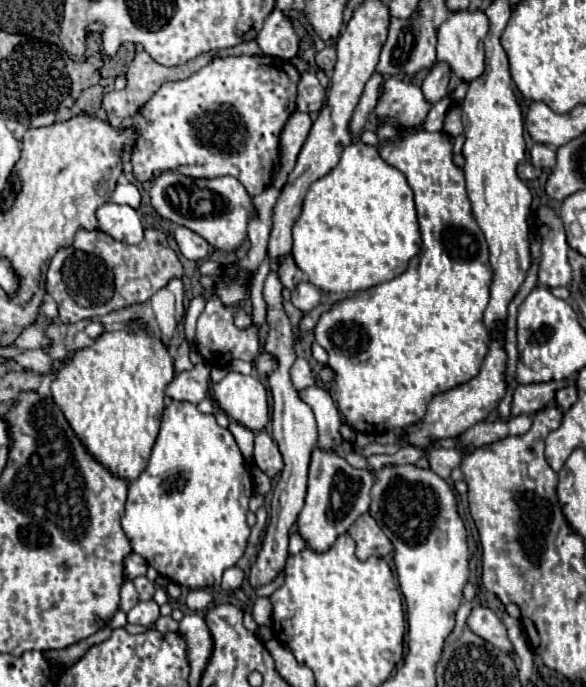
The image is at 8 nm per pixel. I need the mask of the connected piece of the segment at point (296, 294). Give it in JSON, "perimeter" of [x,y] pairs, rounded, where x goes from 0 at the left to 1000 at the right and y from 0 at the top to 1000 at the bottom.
{"perimeter":[[[512,410],[505,416],[505,422],[498,425],[498,443],[515,451],[519,457],[526,457],[529,451],[536,451],[546,443],[546,422],[539,416],[532,416],[529,410]]]}

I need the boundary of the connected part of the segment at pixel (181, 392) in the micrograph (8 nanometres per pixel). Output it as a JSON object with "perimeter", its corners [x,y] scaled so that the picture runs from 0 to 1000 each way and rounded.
{"perimeter":[[[334,530],[324,541],[304,541],[297,553],[287,559],[283,574],[294,582],[317,582],[328,588],[338,588],[352,579],[358,550],[358,533],[355,530]]]}

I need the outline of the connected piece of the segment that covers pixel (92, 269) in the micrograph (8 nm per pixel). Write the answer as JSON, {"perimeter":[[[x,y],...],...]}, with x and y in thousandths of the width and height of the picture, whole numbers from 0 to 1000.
{"perimeter":[[[137,335],[119,358],[106,358],[82,390],[78,422],[96,437],[102,469],[126,472],[157,460],[177,460],[212,445],[256,437],[314,393],[276,335],[249,335],[239,355],[198,352],[174,335]]]}

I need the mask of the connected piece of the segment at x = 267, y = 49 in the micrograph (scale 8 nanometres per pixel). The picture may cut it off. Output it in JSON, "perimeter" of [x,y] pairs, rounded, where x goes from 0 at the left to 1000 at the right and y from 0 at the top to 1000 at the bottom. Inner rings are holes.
{"perimeter":[[[468,12],[464,20],[454,26],[451,41],[444,44],[437,61],[451,79],[474,84],[502,84],[512,67],[498,32],[491,32],[485,17],[478,17],[474,12]]]}

